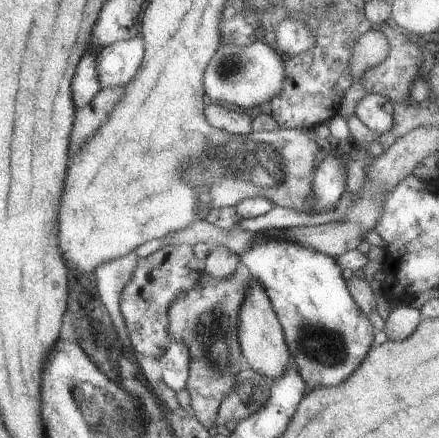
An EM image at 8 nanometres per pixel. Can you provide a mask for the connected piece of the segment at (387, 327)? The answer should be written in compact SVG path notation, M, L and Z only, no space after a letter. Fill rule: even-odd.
M399 304L390 309L382 331L387 340L397 342L407 338L417 328L421 319L422 316L417 309Z

